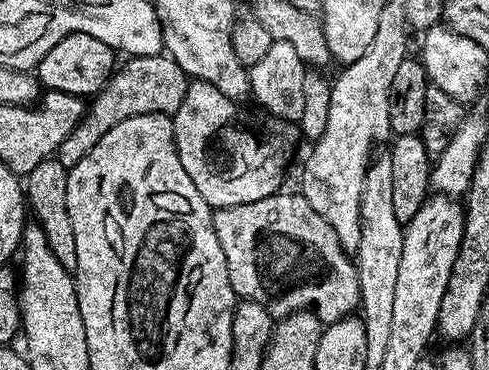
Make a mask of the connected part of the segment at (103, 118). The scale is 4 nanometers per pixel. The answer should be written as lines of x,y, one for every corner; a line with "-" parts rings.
162,52
155,56
129,56
124,59
125,63
114,69
113,75
103,89
92,95
88,103
85,115
75,124
71,136
59,144
56,159
62,162
66,168
79,164
115,124
123,124
131,116
143,116
144,114
168,114
172,115
183,104
183,96
187,96
187,88
190,84
189,75
175,64
175,60
168,53

